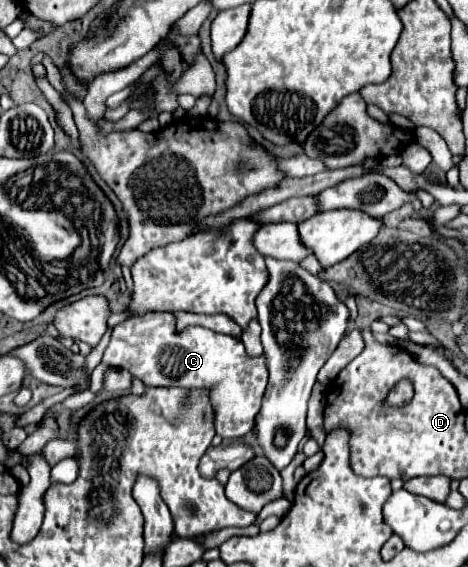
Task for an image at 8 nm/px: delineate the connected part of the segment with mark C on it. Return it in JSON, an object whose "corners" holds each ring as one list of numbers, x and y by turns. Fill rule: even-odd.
{"corners":[[166,312,146,314,144,318,130,318,118,324,112,330,102,362,132,372,150,388,206,388,214,408,214,428,223,439,239,438,253,430,268,384,264,356,250,358,238,338,202,326,188,326,176,332,176,318]]}

